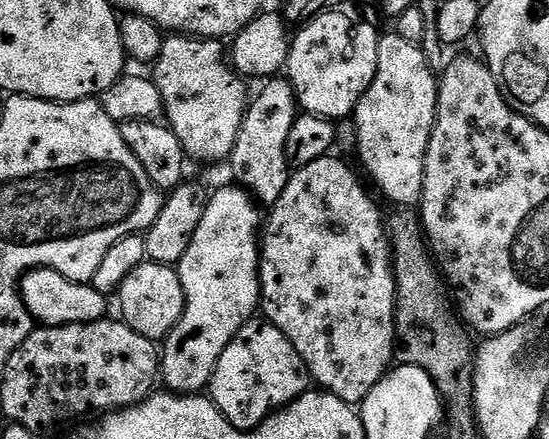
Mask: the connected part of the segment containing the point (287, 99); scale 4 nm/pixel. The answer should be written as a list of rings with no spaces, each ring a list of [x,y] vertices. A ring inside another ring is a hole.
[[[272,78],[256,97],[251,97],[244,114],[244,125],[238,130],[238,136],[232,146],[230,165],[236,175],[235,183],[243,186],[257,201],[265,200],[268,206],[275,204],[289,178],[290,165],[286,154],[286,138],[290,134],[290,126],[298,115],[296,92],[284,78]]]

